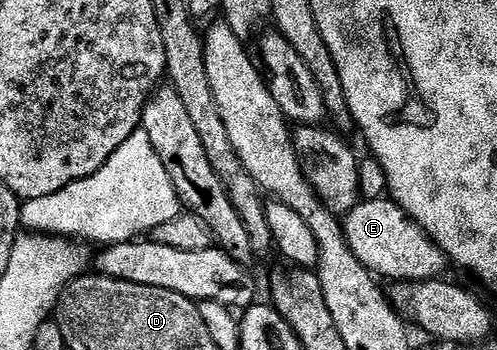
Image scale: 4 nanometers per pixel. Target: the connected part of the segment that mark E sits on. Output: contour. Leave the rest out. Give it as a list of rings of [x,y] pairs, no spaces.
[[[390,197],[381,199],[363,199],[349,214],[342,216],[343,236],[353,251],[353,257],[365,265],[372,275],[395,279],[399,283],[426,283],[428,279],[438,279],[449,267],[449,260],[443,251],[427,236],[417,224],[401,210]]]

